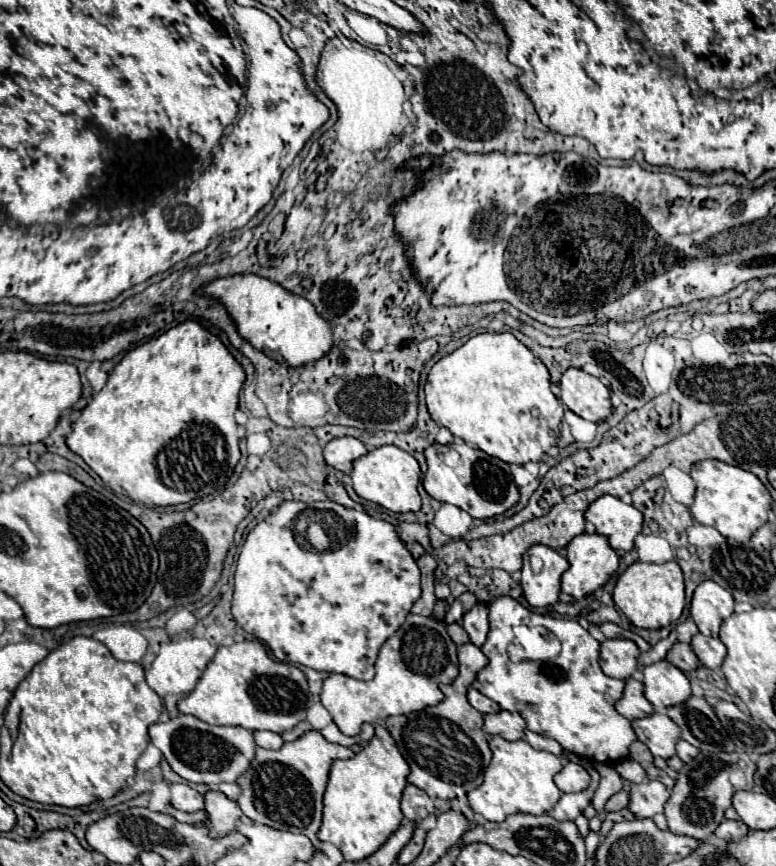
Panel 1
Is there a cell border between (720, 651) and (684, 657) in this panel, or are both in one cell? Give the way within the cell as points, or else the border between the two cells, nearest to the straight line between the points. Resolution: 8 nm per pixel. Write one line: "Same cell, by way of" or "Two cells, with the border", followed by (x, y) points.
Two cells, with the border (690, 643), (691, 647), (693, 648), (693, 651), (695, 652), (695, 655), (697, 655), (697, 659), (699, 659), (699, 661), (701, 662), (701, 666)

